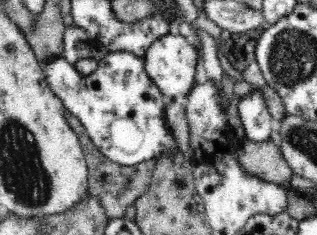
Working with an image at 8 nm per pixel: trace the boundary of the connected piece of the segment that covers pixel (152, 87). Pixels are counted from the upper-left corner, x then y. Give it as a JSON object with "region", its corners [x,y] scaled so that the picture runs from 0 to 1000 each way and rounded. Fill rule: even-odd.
{"region":[[[341,221],[297,306],[265,315],[202,243],[139,272],[164,383],[240,494],[303,630],[350,685],[426,702],[555,638],[555,579],[524,506],[530,421],[457,294],[451,243],[413,221]]]}

